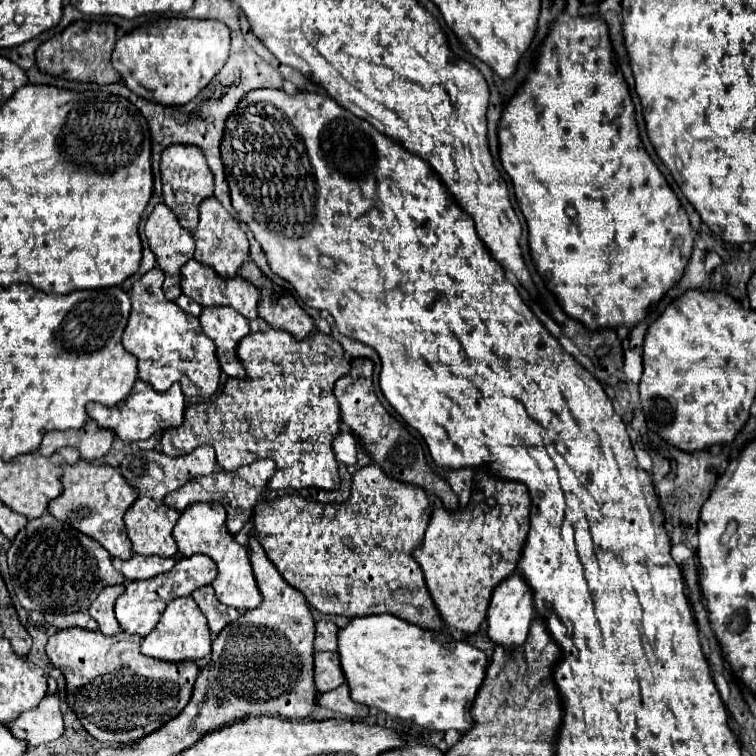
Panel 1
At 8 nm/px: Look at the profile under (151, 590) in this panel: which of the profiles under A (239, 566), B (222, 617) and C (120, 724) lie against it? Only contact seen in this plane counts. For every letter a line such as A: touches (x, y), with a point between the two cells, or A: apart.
A: touches (206, 556)
B: touches (201, 588)
C: touches (131, 633)

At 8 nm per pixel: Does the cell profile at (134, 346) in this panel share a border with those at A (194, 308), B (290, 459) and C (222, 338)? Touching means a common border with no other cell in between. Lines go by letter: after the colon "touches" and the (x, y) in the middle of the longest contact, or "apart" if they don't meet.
A: touches (184, 312)
B: touches (214, 395)
C: touches (214, 344)

